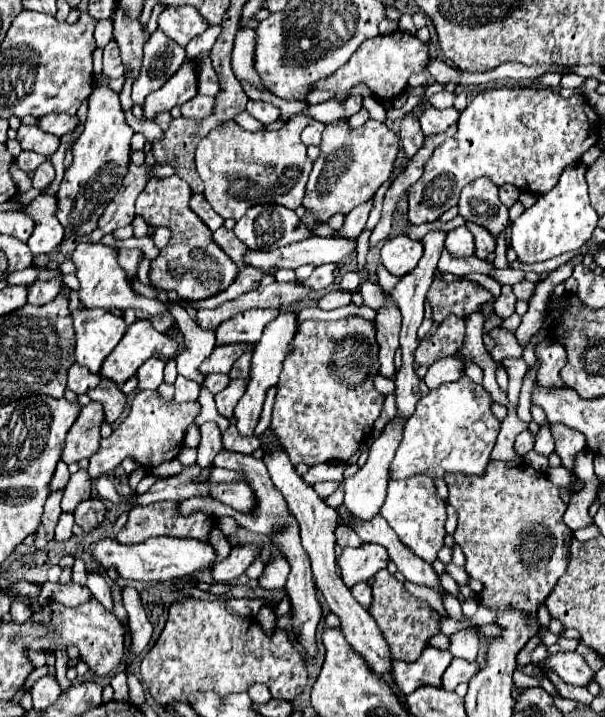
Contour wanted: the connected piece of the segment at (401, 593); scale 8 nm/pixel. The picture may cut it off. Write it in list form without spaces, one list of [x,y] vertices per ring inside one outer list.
[[[382,569],[380,573],[376,573],[376,577],[372,581],[372,595],[374,595],[374,599],[370,605],[370,615],[378,623],[382,635],[390,647],[392,657],[396,661],[416,661],[420,657],[420,653],[424,651],[428,639],[438,633],[440,613],[434,611],[426,601],[420,601],[414,595],[410,595],[404,589],[404,585],[392,573],[388,573],[388,569]]]

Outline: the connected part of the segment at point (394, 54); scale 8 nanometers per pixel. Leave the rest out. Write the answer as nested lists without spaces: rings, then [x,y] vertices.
[[[394,31],[394,33],[388,33],[388,35],[376,35],[368,41],[364,41],[346,65],[342,65],[336,73],[324,77],[324,81],[316,81],[316,85],[312,85],[312,89],[332,91],[334,99],[342,103],[350,95],[350,89],[354,85],[364,83],[372,91],[374,99],[394,101],[408,87],[410,75],[424,71],[428,61],[430,61],[428,45],[424,41],[420,41],[418,37],[408,35],[404,31]]]

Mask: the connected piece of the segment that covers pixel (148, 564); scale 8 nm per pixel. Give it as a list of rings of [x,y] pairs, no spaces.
[[[154,537],[138,545],[122,545],[122,543],[116,543],[114,539],[102,539],[96,543],[94,557],[104,569],[114,565],[120,577],[126,577],[126,579],[172,581],[172,579],[190,575],[192,571],[202,571],[212,567],[216,563],[216,549],[204,541],[178,539],[178,537]]]

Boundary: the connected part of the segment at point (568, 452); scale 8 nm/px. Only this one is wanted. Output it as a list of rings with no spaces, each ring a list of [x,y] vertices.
[[[562,423],[550,425],[554,443],[556,443],[556,455],[562,459],[562,465],[573,469],[576,455],[586,447],[586,437]]]

